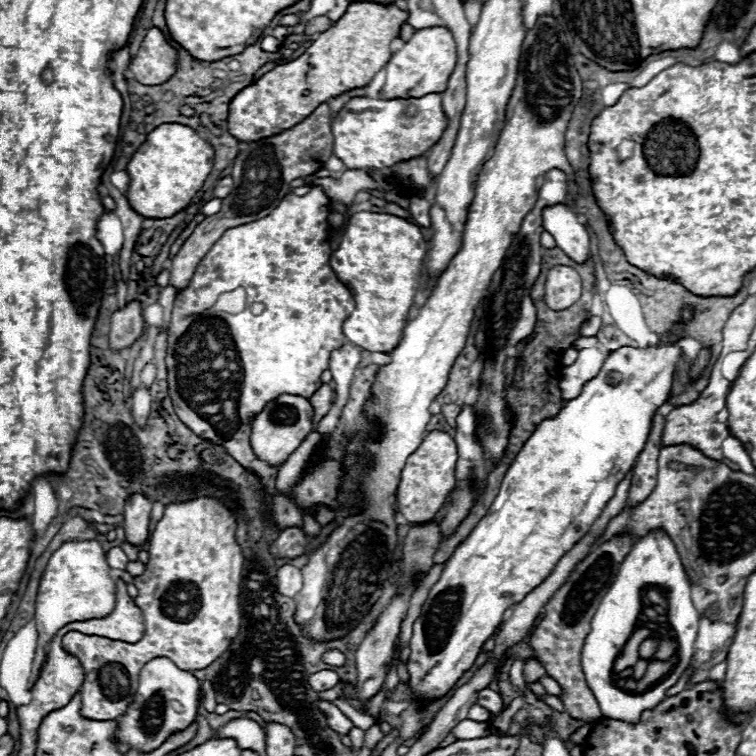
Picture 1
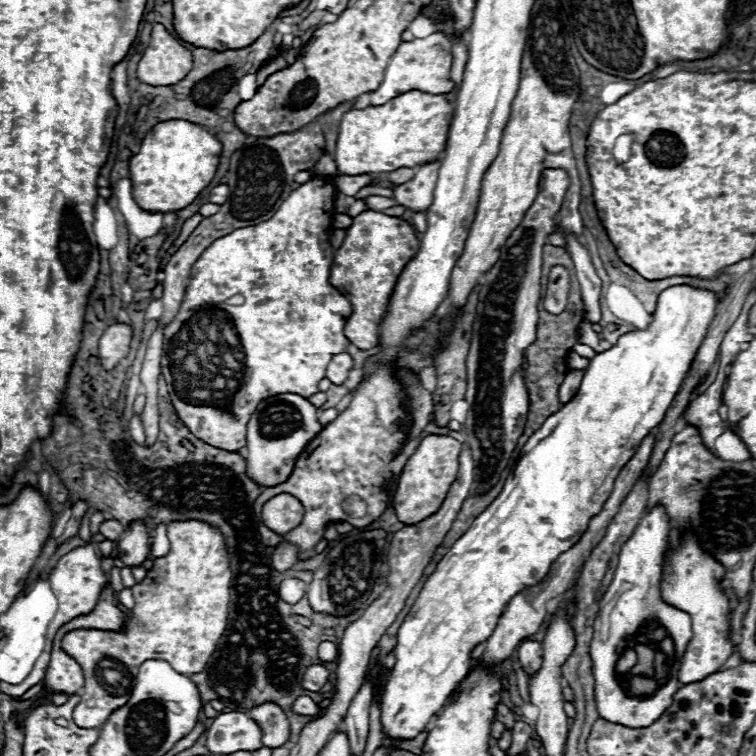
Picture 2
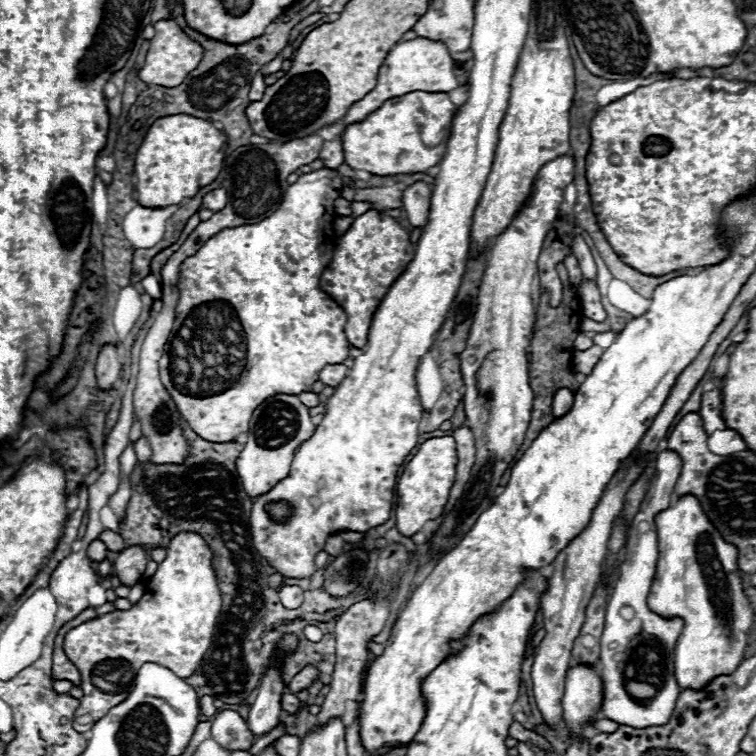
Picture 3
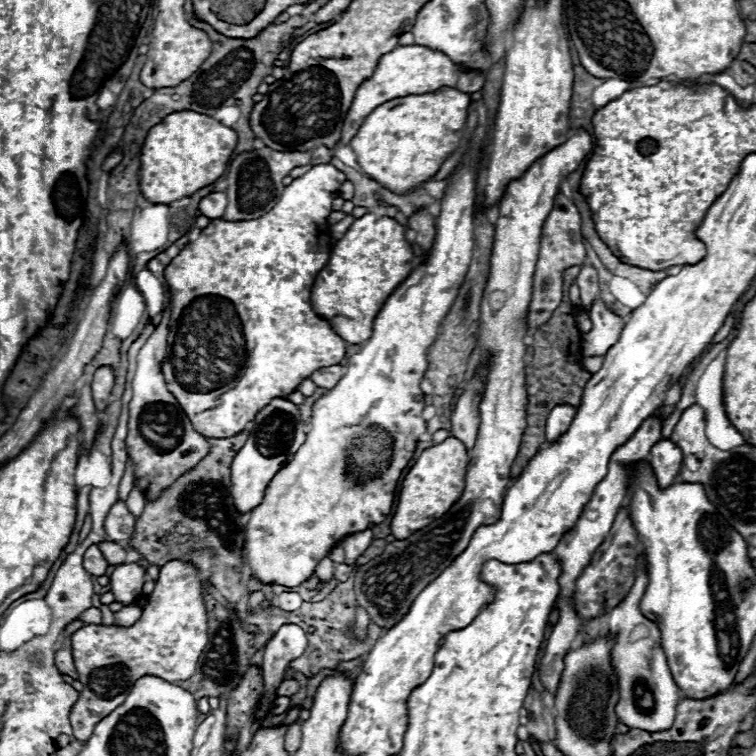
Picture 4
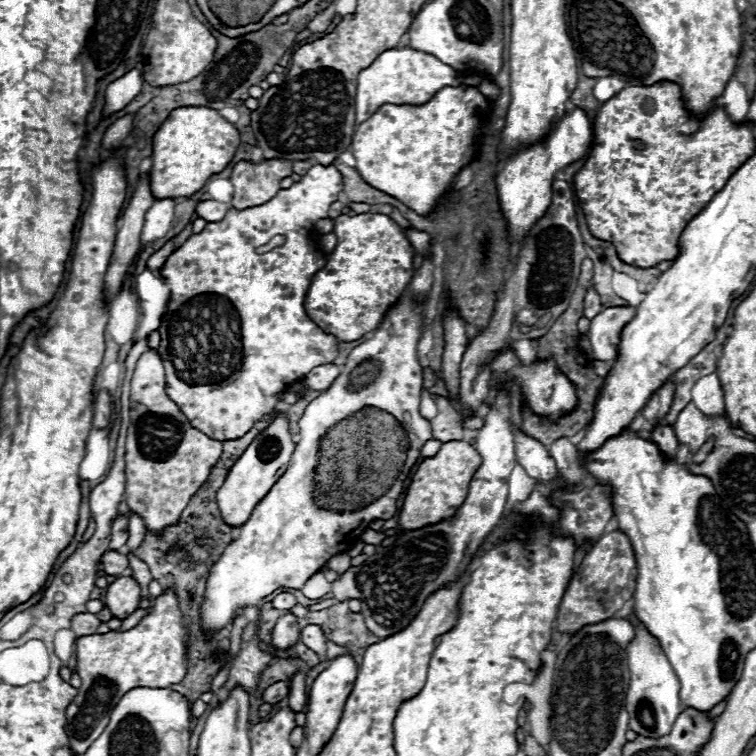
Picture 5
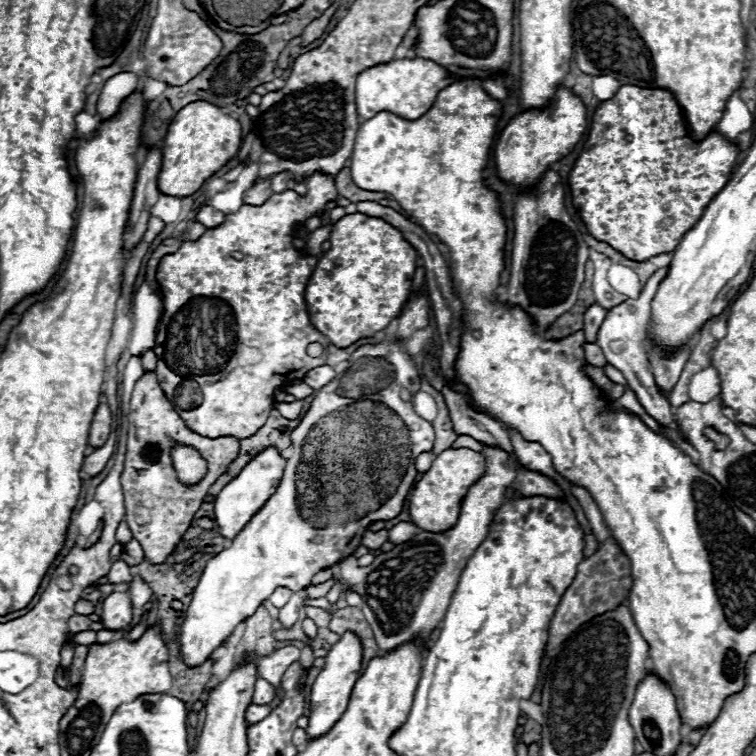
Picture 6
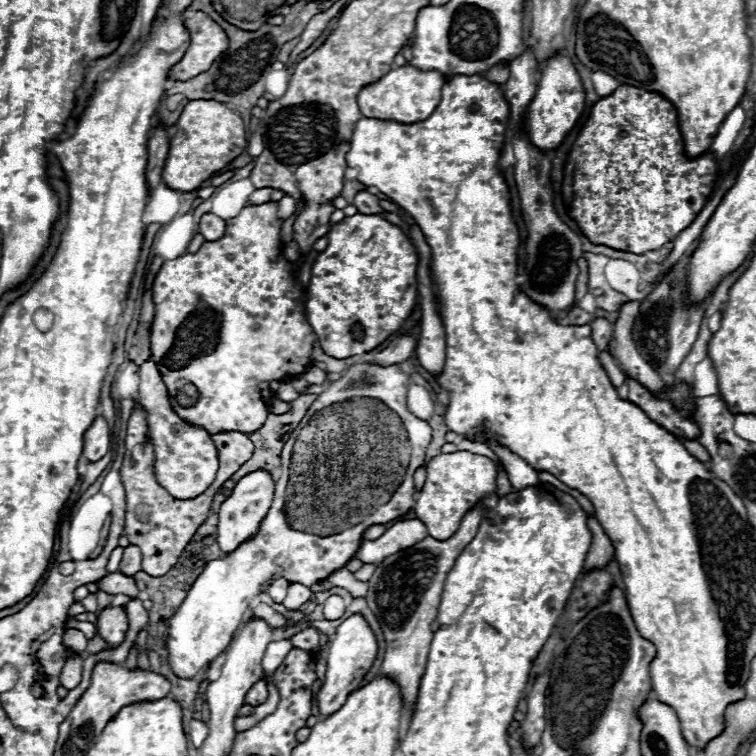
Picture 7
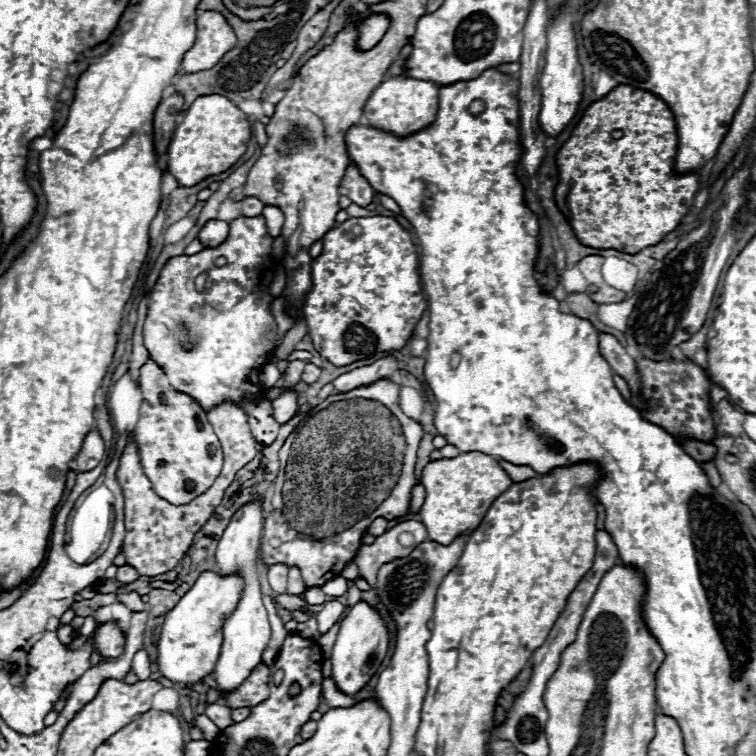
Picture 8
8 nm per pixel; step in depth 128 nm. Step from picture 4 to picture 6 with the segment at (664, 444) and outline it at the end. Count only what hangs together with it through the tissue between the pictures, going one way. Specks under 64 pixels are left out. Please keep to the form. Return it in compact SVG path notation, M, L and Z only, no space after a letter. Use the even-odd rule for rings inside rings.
M670 264L664 266L664 268L658 268L650 280L646 282L642 294L638 300L626 300L624 304L618 304L616 308L610 308L600 330L598 330L598 340L596 344L602 348L604 352L604 358L608 360L608 364L612 364L614 368L618 368L626 382L630 384L630 388L634 390L634 394L638 396L638 402L644 406L644 410L654 418L658 420L660 424L664 426L676 426L674 422L674 412L672 412L672 406L668 402L668 396L662 394L662 390L656 386L656 380L650 372L650 364L648 364L648 358L646 358L646 350L644 350L644 338L646 338L646 328L648 328L648 322L650 322L650 304L652 304L652 298L656 296L656 290L660 286L660 282L664 280L664 276L668 274L670 270Z

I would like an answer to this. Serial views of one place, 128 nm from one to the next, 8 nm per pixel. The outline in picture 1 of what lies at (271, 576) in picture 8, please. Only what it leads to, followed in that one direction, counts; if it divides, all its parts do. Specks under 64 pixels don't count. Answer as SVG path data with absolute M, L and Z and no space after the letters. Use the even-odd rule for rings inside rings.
M290 564L278 570L278 592L282 596L294 598L302 588L302 572Z

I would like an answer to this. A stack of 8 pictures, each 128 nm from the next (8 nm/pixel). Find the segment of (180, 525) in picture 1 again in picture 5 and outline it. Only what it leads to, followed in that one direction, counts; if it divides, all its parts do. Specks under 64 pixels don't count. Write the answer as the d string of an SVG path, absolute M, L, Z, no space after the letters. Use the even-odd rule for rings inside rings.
M172 592L156 598L154 608L138 626L126 632L90 634L76 640L76 670L82 680L76 698L66 710L66 734L72 754L84 754L104 732L112 708L132 688L168 688L186 674L186 638L188 632Z

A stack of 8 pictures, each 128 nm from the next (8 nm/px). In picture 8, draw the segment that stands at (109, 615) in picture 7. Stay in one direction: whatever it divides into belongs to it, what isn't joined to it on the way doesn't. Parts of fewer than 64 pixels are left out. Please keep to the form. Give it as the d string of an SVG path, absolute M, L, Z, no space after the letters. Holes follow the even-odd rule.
M114 622L102 624L94 634L94 648L100 652L102 660L116 658L124 650L124 634Z

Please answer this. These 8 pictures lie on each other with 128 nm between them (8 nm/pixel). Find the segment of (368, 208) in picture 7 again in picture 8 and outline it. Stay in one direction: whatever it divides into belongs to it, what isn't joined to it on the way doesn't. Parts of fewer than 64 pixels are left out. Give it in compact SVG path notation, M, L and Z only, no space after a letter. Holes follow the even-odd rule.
M354 162L348 164L348 170L342 178L342 186L348 190L348 198L358 204L358 206L368 206L370 202L374 202L374 194L376 190L370 186L370 182L360 174L358 166Z

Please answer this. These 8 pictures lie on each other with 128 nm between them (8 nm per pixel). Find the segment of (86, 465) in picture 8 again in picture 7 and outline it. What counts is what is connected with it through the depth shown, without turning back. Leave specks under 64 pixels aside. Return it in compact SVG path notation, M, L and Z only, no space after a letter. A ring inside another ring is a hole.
M98 416L84 434L82 456L88 462L96 462L108 452L108 446L110 446L110 430L108 430L106 420L102 416Z

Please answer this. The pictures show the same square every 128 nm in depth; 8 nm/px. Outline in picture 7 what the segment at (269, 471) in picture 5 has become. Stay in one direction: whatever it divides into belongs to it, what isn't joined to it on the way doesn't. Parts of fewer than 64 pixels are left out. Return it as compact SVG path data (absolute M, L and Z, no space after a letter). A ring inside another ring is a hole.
M264 470L246 474L236 484L236 488L232 490L230 498L222 504L220 514L218 514L218 538L216 538L216 542L220 544L220 550L224 554L234 552L242 542L256 536L256 532L260 530L260 522L264 520L264 516L272 504L272 494L274 494L274 482L272 482L272 476Z

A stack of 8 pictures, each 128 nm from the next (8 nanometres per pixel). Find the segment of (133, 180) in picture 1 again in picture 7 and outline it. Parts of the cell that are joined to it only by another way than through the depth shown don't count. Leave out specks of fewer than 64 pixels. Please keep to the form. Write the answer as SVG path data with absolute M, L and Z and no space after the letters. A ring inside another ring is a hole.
M192 100L184 106L184 112L176 122L176 134L170 140L162 178L172 190L192 192L206 178L228 166L236 156L240 156L246 146L246 126L234 110L216 100Z

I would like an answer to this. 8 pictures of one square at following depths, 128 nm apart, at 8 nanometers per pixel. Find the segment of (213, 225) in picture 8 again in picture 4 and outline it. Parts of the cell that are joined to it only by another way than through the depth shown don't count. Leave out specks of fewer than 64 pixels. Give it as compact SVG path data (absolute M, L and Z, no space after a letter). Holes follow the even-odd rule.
M224 192L208 194L200 202L200 214L208 216L208 218L220 218L224 214L224 210L226 210L226 204L228 204L228 198L226 198Z

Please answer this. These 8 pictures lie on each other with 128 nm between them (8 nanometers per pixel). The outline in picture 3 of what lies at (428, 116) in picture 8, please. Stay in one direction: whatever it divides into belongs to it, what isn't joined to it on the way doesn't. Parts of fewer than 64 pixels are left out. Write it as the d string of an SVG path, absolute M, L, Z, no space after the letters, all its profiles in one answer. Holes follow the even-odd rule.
M416 38L410 42L398 42L386 56L384 64L380 66L378 72L378 82L376 88L372 88L372 92L368 92L364 98L360 98L356 104L352 104L344 116L344 128L348 124L360 122L364 120L364 116L368 116L370 112L374 112L376 108L380 108L380 104L384 104L390 98L408 94L408 92L450 92L454 88L460 86L458 76L454 74L454 60L448 54L448 48L442 42L434 42L434 40L426 40L426 38ZM338 134L334 140L326 140L320 150L320 160L324 162L324 168L338 168L344 162L344 148L342 148L342 134Z

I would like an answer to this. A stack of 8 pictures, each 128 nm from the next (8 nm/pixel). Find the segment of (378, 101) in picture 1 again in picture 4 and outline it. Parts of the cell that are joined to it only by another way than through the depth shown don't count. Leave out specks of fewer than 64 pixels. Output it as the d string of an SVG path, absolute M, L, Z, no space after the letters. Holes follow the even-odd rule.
M444 86L436 92L394 98L380 104L350 140L362 172L390 192L412 192L422 186L458 148L470 102L470 94Z

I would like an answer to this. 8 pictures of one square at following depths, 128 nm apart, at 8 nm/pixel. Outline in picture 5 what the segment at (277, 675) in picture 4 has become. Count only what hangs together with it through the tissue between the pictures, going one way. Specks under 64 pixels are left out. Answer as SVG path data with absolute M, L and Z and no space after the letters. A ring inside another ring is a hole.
M286 612L278 618L272 634L272 646L276 648L290 648L300 640L300 626L292 612Z

